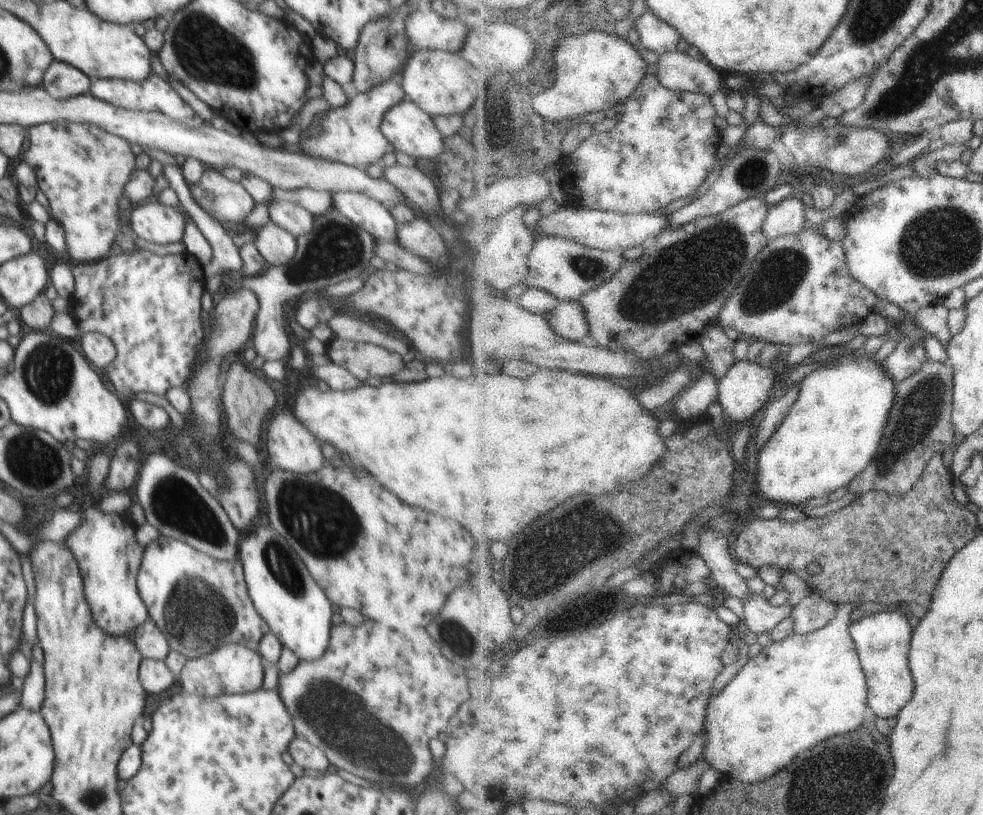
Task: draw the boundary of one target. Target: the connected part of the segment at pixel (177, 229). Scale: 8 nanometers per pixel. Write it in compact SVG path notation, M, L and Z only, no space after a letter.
M151 199L131 208L128 225L135 237L154 244L170 244L182 241L186 215L181 209Z

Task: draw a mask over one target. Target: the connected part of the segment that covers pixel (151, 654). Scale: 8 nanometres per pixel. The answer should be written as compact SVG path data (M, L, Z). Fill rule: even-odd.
M148 618L131 634L142 658L164 661L171 648L165 634Z

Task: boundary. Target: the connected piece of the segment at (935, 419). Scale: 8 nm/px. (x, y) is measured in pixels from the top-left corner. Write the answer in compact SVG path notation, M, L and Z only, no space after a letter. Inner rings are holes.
M928 360L922 364L920 372L917 372L908 378L904 384L898 386L898 396L896 404L892 408L892 416L884 434L884 440L880 444L878 454L874 456L872 464L857 476L852 484L849 484L850 490L856 494L863 494L872 491L886 490L894 495L908 494L920 482L920 476L930 459L933 456L940 456L950 447L953 442L954 428L952 428L951 410L953 407L953 368L947 362Z

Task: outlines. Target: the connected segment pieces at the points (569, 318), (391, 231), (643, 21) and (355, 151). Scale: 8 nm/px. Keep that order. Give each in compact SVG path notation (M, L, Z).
M576 300L561 302L549 316L552 328L568 338L570 342L580 343L586 336L590 335L590 324L588 324L587 312L584 304Z
M332 193L332 204L375 241L396 241L397 222L389 208L362 193Z
M648 9L648 12L637 20L635 26L640 34L642 46L653 50L660 57L676 52L680 40L684 37L679 28L662 20L652 9Z
M398 79L384 81L368 92L350 93L346 106L333 108L318 120L318 128L322 128L322 132L318 132L316 136L306 136L302 140L304 154L312 158L324 158L355 166L359 169L366 169L371 164L381 163L382 156L395 150L393 144L382 134L381 119L390 108L402 102L404 94L404 89Z

